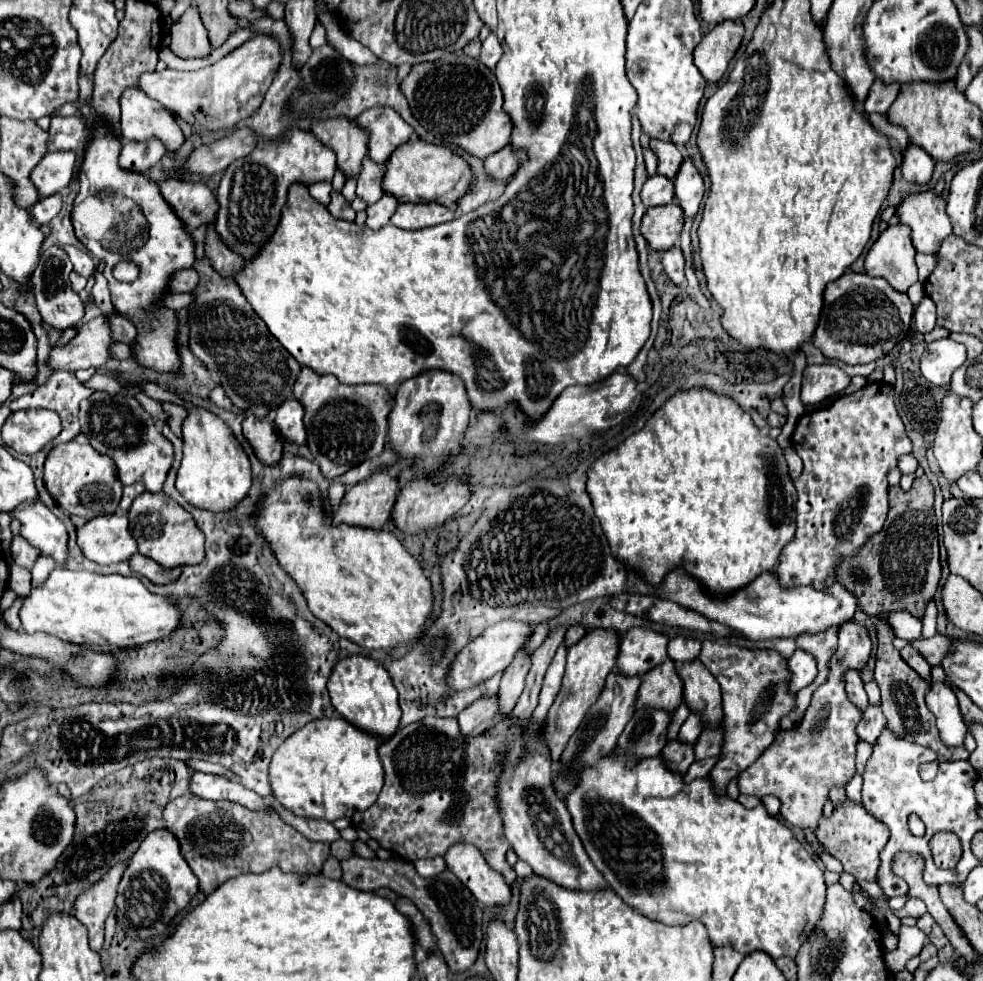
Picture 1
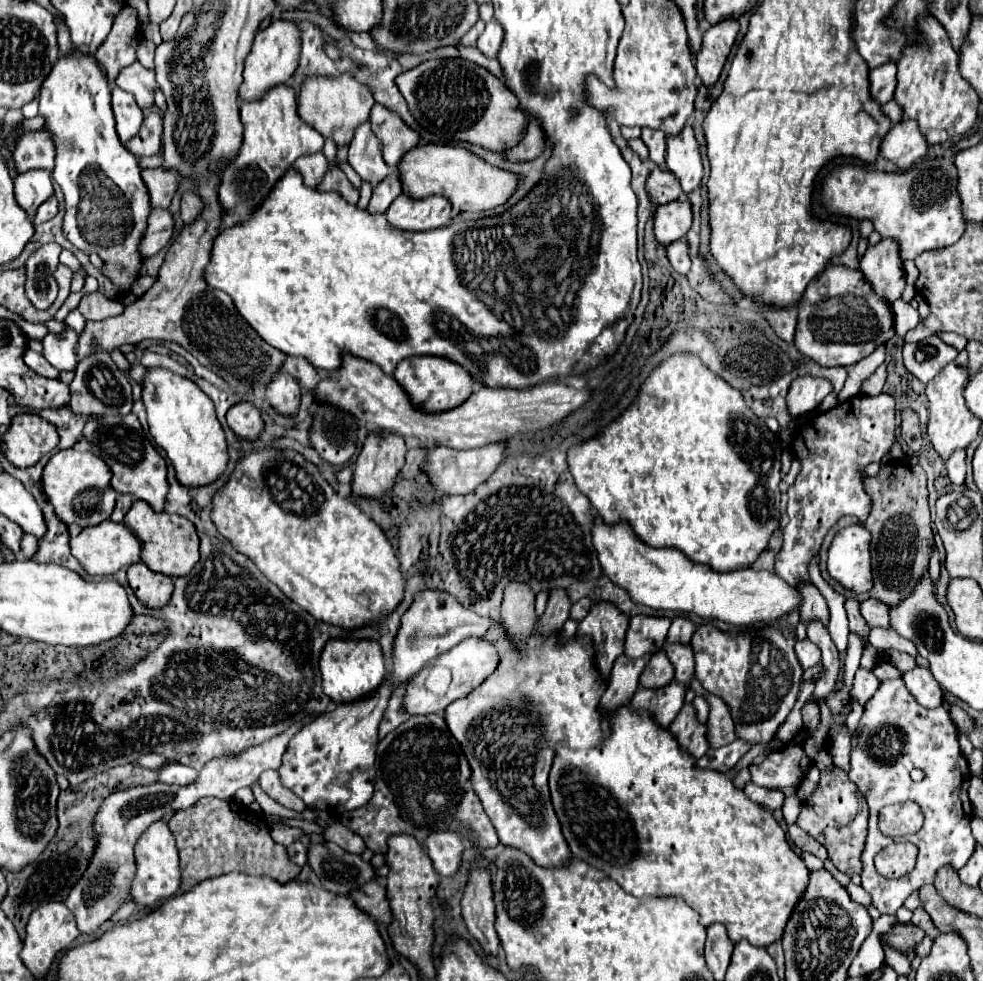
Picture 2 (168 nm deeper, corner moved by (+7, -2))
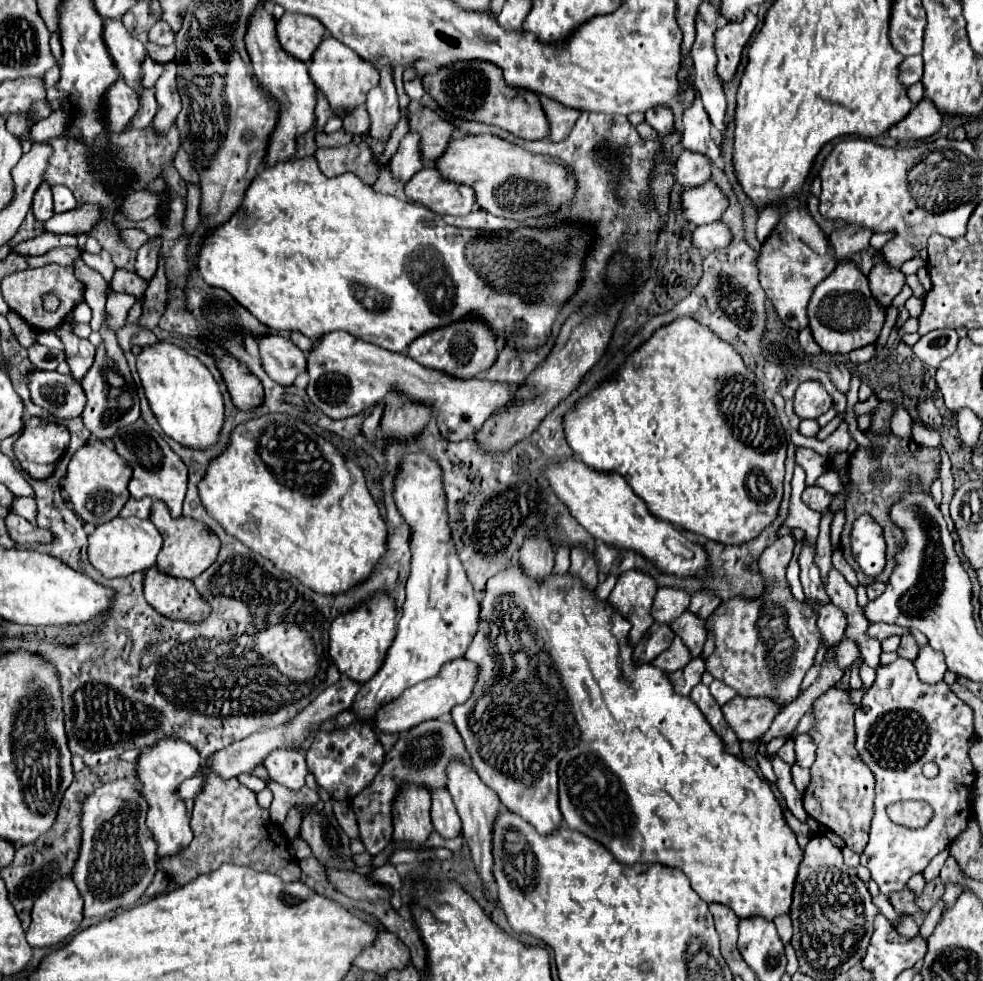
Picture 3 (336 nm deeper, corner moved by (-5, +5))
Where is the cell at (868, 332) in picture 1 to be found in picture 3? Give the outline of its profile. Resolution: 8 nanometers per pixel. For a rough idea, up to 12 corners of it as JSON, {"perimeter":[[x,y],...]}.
{"perimeter":[[841,260],[807,308],[829,354],[873,344],[887,310],[867,276]]}

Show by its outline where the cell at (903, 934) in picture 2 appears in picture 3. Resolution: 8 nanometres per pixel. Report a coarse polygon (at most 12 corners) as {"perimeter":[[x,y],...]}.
{"perimeter":[[909,888],[891,896],[895,912],[901,916],[925,918]]}

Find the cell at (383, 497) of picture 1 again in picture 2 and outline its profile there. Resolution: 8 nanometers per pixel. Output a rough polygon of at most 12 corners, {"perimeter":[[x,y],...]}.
{"perimeter":[[371,431],[355,461],[353,493],[379,497],[405,465],[407,445]]}

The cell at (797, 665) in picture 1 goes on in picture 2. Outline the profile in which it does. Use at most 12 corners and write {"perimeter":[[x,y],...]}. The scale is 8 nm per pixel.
{"perimeter":[[809,639],[795,643],[803,667],[821,661],[821,649]]}

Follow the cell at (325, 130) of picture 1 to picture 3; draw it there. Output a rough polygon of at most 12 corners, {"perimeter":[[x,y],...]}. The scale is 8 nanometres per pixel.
{"perimeter":[[339,40],[313,52],[309,76],[345,118],[379,84],[377,70]]}

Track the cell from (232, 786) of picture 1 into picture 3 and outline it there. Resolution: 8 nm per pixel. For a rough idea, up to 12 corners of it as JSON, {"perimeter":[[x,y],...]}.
{"perimeter":[[183,740],[139,758],[157,856],[181,854],[193,834],[175,793],[199,768]]}

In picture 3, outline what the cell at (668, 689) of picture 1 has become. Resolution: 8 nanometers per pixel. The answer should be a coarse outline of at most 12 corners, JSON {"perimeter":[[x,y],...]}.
{"perimeter":[[679,638],[651,664],[671,674],[691,660]]}

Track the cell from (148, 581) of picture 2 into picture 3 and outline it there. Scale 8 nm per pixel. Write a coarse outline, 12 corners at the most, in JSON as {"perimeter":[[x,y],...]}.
{"perimeter":[[145,570],[145,598],[171,620],[209,614],[191,580]]}

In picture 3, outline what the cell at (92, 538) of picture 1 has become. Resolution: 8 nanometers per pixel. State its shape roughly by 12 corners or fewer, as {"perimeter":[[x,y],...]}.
{"perimeter":[[113,518],[89,536],[105,576],[155,566],[163,538],[151,520]]}

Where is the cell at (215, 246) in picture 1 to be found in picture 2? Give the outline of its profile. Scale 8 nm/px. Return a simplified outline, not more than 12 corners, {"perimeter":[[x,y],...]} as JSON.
{"perimeter":[[193,191],[181,195],[183,223],[195,221],[203,211],[199,195]]}

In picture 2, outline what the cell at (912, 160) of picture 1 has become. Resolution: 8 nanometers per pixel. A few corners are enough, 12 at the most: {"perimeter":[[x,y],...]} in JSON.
{"perimeter":[[903,119],[881,139],[879,155],[899,171],[927,155],[915,119]]}

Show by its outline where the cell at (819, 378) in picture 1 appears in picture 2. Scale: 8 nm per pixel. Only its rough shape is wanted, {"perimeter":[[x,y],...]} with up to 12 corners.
{"perimeter":[[797,377],[787,393],[793,419],[815,411],[831,393],[819,377]]}

